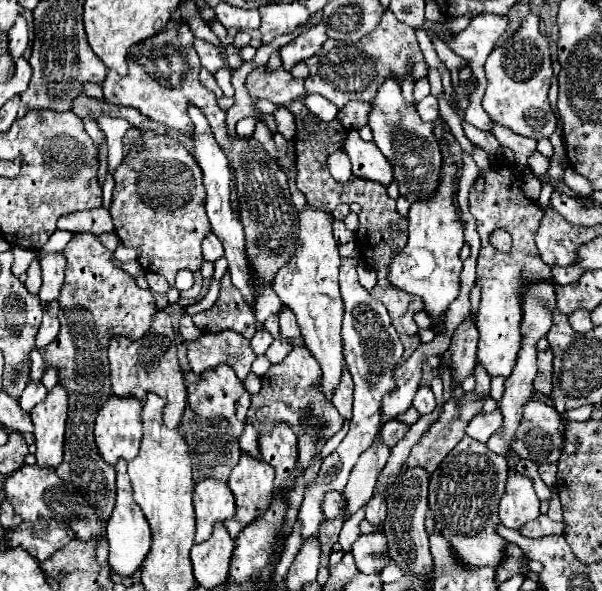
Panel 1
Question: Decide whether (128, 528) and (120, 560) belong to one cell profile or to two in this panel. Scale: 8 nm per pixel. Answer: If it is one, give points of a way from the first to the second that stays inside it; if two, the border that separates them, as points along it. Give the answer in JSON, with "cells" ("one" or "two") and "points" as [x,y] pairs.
{"cells":"one","points":[[128,544]]}

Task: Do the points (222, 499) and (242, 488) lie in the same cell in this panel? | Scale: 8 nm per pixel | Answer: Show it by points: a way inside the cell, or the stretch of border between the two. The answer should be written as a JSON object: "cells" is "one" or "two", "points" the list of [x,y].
{"cells":"two","points":[[224,523],[231,516],[234,516],[236,512],[235,499],[227,483]]}

